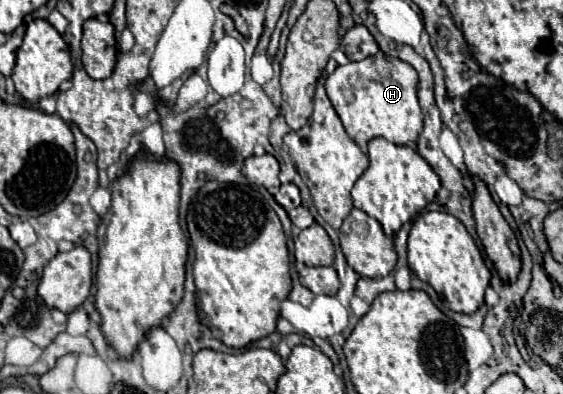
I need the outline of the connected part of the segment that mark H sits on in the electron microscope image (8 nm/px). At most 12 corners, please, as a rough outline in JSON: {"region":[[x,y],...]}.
{"region":[[377,52],[325,90],[349,138],[409,146],[417,72]]}

